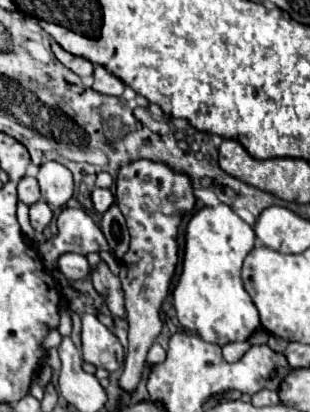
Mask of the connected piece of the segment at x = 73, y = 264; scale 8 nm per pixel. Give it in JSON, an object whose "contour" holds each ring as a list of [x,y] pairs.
{"contour":[[[65,253],[59,259],[59,271],[69,279],[69,281],[79,281],[89,275],[89,263],[83,255],[79,253]]]}

